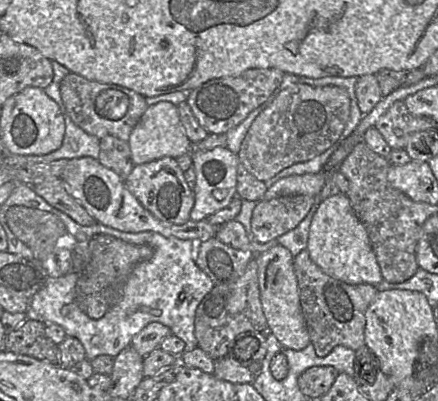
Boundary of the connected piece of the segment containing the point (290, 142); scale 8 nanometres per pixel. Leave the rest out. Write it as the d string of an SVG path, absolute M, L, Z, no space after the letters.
M292 85L253 121L237 153L239 163L265 182L293 164L315 158L342 140L350 112L355 113L357 107L354 89Z

